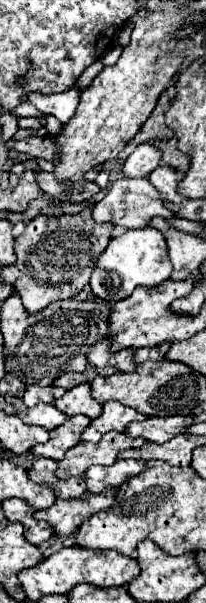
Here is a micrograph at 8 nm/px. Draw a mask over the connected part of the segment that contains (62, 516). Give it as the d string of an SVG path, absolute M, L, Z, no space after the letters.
M104 490L102 494L84 494L74 500L56 500L48 510L34 512L36 520L44 520L52 526L54 534L66 536L74 534L80 524L100 510L108 510L114 504L114 490Z

